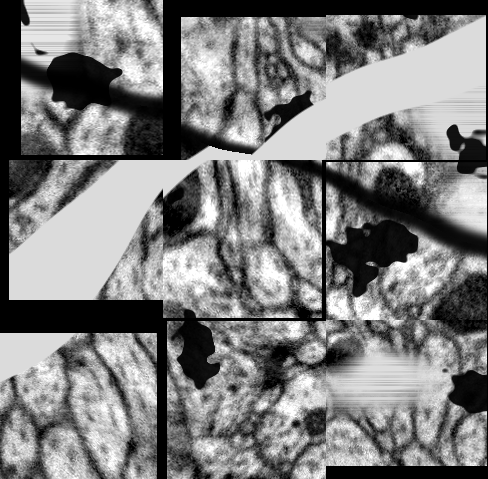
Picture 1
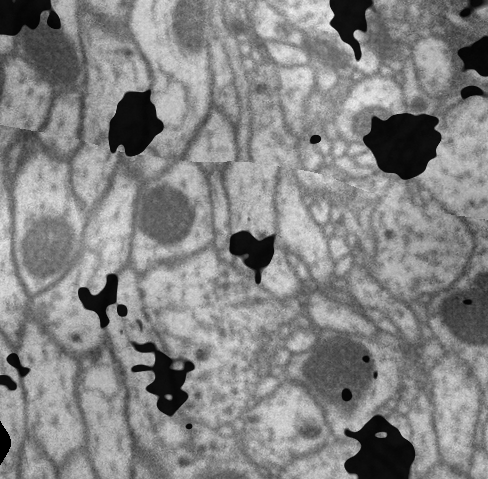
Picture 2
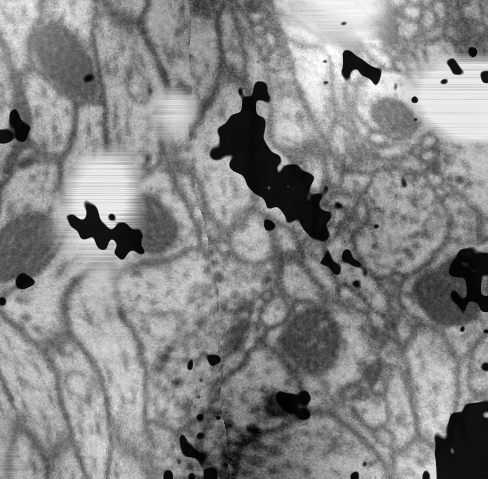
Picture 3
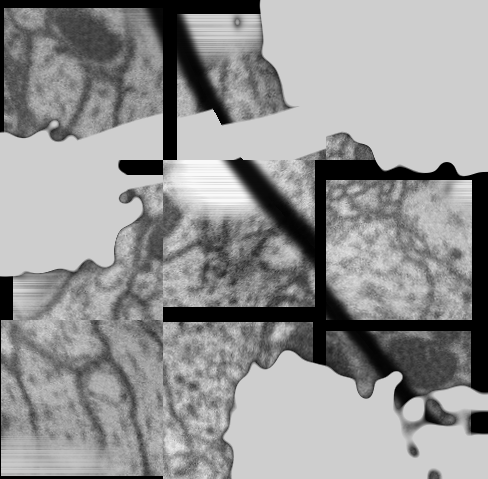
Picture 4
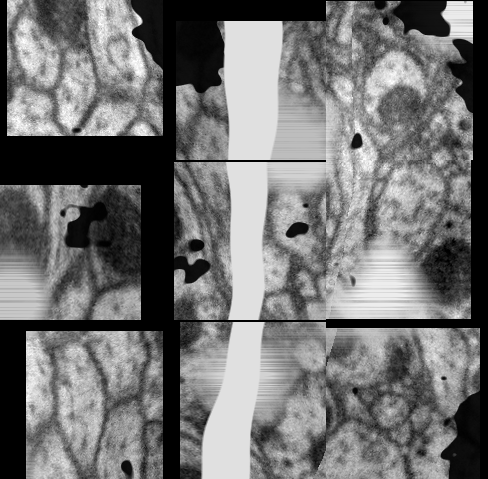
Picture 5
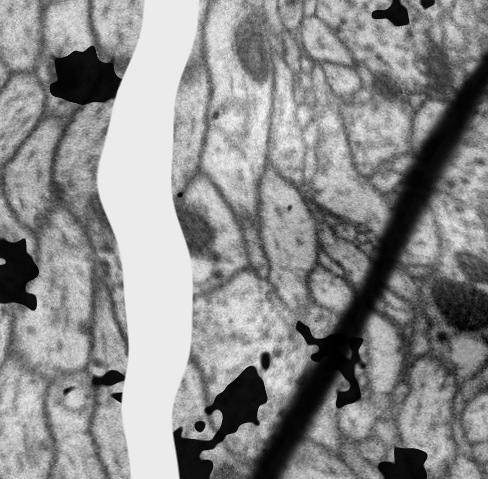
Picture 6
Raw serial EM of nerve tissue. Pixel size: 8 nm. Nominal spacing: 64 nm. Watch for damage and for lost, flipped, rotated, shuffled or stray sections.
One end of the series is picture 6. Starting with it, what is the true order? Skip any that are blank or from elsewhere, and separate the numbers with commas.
6, 4, 2, 3, 1, 5

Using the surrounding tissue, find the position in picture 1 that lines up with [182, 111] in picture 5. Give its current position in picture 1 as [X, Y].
[209, 84]

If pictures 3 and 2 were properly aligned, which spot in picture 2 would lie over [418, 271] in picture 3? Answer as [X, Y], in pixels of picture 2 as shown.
[442, 288]

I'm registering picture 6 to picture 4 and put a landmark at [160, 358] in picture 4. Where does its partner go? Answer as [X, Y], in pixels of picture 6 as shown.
[196, 376]

